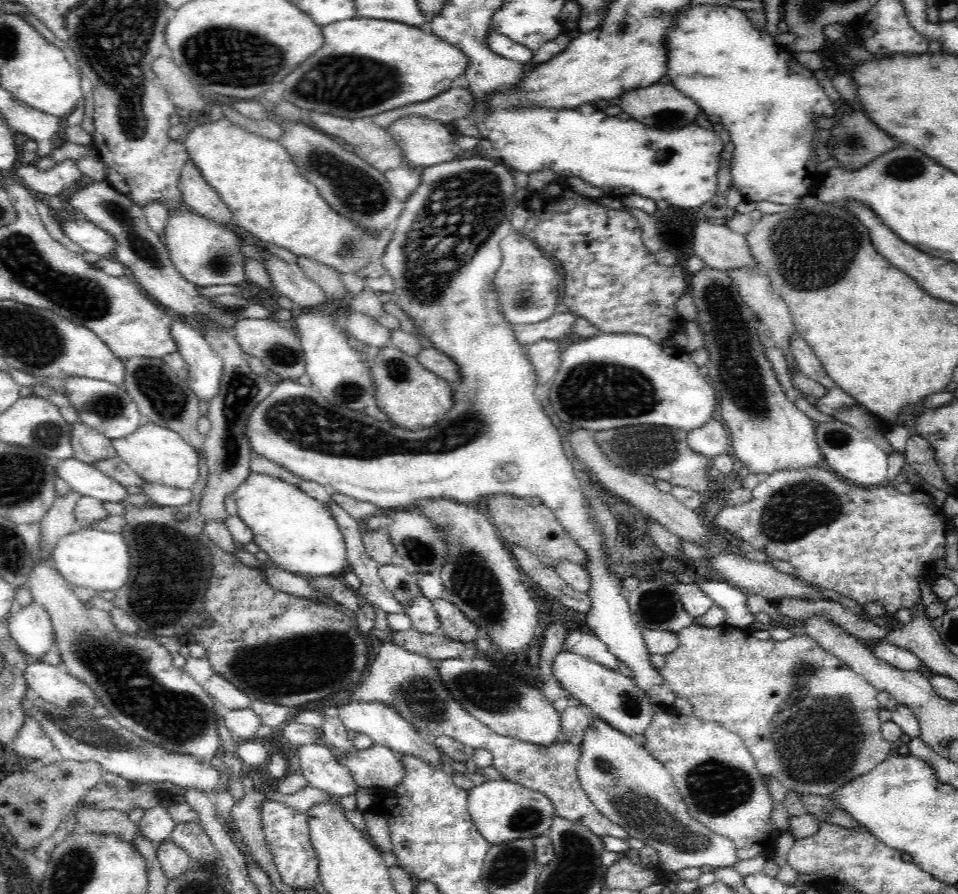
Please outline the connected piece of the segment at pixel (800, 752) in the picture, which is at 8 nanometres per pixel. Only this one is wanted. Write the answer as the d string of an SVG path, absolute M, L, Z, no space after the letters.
M724 622L714 628L698 626L692 623L676 633L678 646L674 652L665 656L665 665L659 670L662 681L674 695L686 699L692 705L693 716L699 720L717 721L730 732L737 733L745 742L746 749L753 757L758 771L762 776L771 774L777 778L788 790L794 790L799 794L820 795L826 798L833 798L836 792L853 780L860 779L861 776L868 775L870 771L878 767L878 764L887 760L890 755L892 745L886 741L881 734L879 713L882 710L878 703L879 692L871 686L865 678L854 673L852 669L839 658L828 654L822 650L811 638L805 635L793 635L787 640L774 642L774 639L760 640L752 636L747 630L739 629Z

